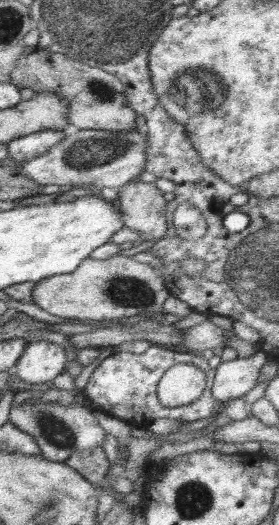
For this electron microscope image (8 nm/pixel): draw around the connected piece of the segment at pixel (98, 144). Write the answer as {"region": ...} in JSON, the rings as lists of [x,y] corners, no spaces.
{"region":[[[68,125],[66,135],[62,141],[58,141],[56,146],[50,147],[44,155],[38,155],[30,160],[20,162],[18,176],[26,176],[30,180],[36,181],[39,185],[57,184],[63,189],[70,186],[79,186],[80,184],[95,184],[99,188],[114,188],[119,190],[132,180],[137,180],[140,174],[145,170],[146,165],[146,147],[148,147],[148,138],[141,125],[137,130],[92,130],[82,129],[74,125]]]}

